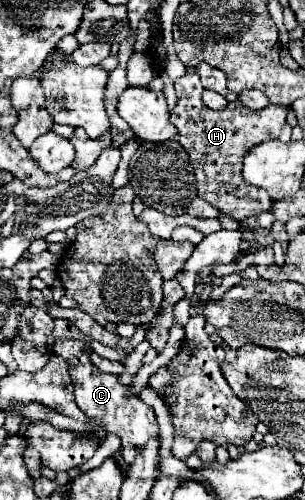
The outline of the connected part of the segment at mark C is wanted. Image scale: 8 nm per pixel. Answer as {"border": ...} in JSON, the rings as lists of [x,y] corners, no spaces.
{"border":[[[65,339],[55,341],[53,353],[63,357],[69,363],[69,375],[75,385],[75,401],[77,407],[83,409],[85,415],[91,415],[93,419],[99,419],[105,425],[105,431],[115,433],[123,445],[121,445],[121,455],[125,461],[131,465],[135,455],[147,445],[151,437],[159,437],[159,427],[153,415],[153,409],[145,405],[139,397],[133,397],[129,393],[129,387],[123,387],[117,381],[117,375],[109,375],[99,371],[91,361],[81,361],[81,341],[75,339]]]}

